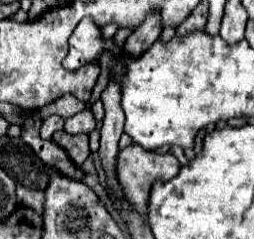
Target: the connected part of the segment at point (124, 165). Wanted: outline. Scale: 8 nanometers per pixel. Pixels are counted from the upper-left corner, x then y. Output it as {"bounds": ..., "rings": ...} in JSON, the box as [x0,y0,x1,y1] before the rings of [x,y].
{"bounds":[117,143,179,217],"rings":[[[135,143],[121,149],[119,157],[117,157],[117,175],[123,185],[123,191],[131,199],[131,203],[135,203],[135,207],[139,207],[139,211],[143,211],[145,217],[147,217],[147,199],[149,199],[151,183],[155,179],[163,179],[163,181],[173,179],[177,173],[179,173],[179,161],[171,153],[159,155],[155,151],[143,151],[143,147],[139,147]]]}

